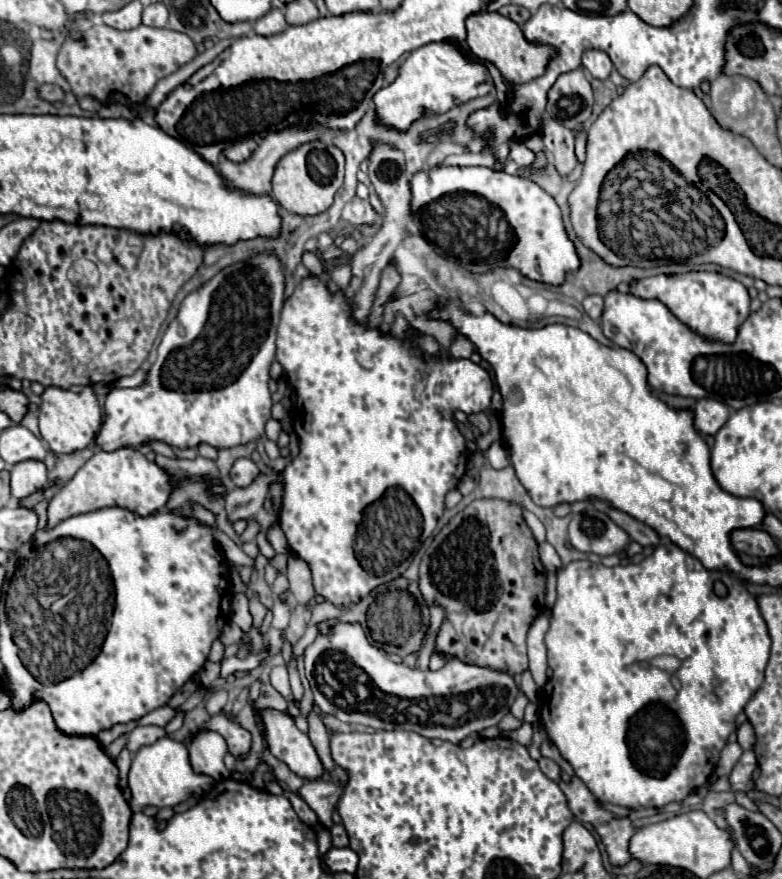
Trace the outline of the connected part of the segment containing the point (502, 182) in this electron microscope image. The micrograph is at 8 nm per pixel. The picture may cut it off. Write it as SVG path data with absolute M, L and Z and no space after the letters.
M441 166L427 172L417 172L411 180L413 200L411 210L421 222L423 236L429 242L435 242L435 250L445 254L445 258L459 260L471 272L487 272L493 268L515 268L523 276L535 282L547 282L559 286L565 282L565 276L579 270L581 262L575 250L575 244L569 240L561 208L541 186L531 178L511 176L503 170L483 168L483 166Z

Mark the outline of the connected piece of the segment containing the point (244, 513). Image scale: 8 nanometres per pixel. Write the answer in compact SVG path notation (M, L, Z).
M265 468L259 478L247 486L247 488L233 488L227 494L225 506L227 506L227 514L229 520L257 520L261 524L261 532L265 532L275 520L275 512L269 512L263 508L263 500L269 494L269 484L275 480L275 474L271 468Z

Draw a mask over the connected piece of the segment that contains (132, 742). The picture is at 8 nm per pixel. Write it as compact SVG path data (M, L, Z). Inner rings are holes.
M137 726L129 734L127 748L131 750L131 754L135 754L139 748L153 744L157 738L163 738L163 728L159 728L159 726Z

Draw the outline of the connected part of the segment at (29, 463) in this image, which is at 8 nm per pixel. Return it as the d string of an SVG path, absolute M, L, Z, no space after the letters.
M23 460L11 466L11 494L21 500L47 484L47 468L41 460Z

